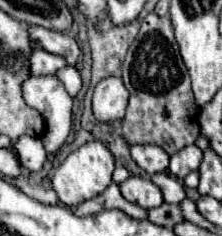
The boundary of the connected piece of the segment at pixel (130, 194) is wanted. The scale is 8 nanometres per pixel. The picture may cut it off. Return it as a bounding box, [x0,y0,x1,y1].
[119,175,163,209]

